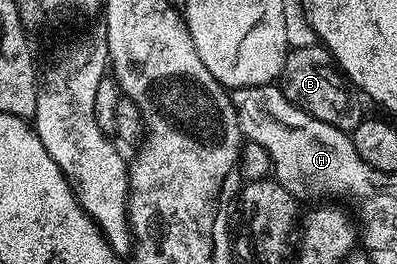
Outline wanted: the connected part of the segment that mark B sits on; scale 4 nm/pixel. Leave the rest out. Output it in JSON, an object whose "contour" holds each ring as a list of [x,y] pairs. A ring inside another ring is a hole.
{"contour":[[[320,43],[289,49],[279,78],[279,88],[292,105],[307,111],[307,115],[315,119],[323,119],[323,123],[331,123],[331,127],[344,133],[352,134],[353,129],[359,127],[363,120],[361,105],[353,98],[354,90],[350,82],[337,68],[328,49]]]}

